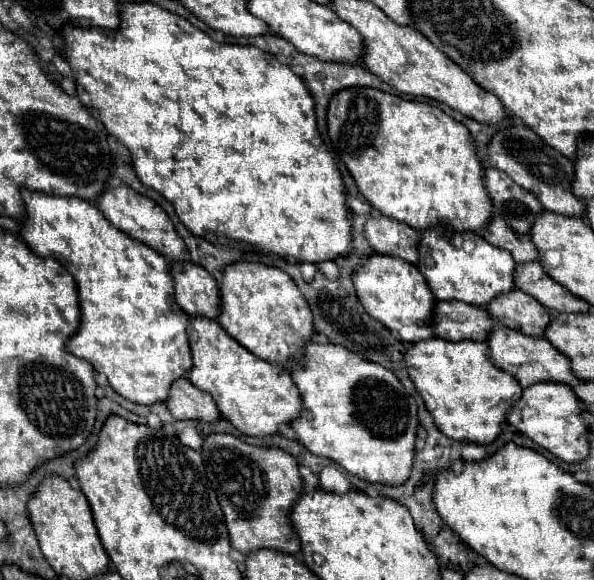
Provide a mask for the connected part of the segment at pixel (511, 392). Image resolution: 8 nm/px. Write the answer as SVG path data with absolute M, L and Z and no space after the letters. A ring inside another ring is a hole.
M429 338L407 344L403 360L435 426L459 442L493 442L501 432L499 424L505 422L507 410L521 396L521 386L515 378L489 362L485 342Z

